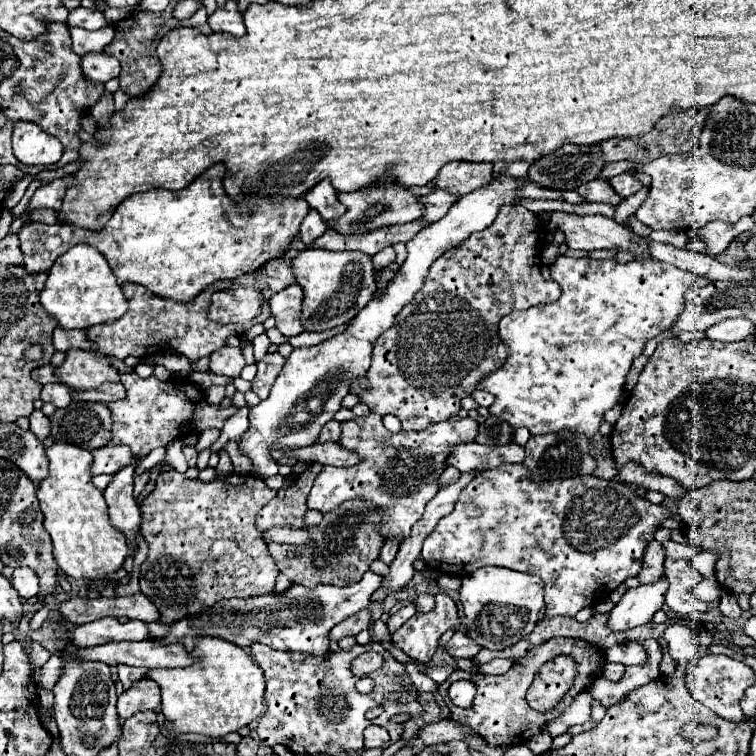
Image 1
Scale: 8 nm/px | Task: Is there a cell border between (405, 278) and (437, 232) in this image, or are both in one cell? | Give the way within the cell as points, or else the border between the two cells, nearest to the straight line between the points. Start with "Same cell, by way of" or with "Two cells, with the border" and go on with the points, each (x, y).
Same cell, by way of (424, 256)

